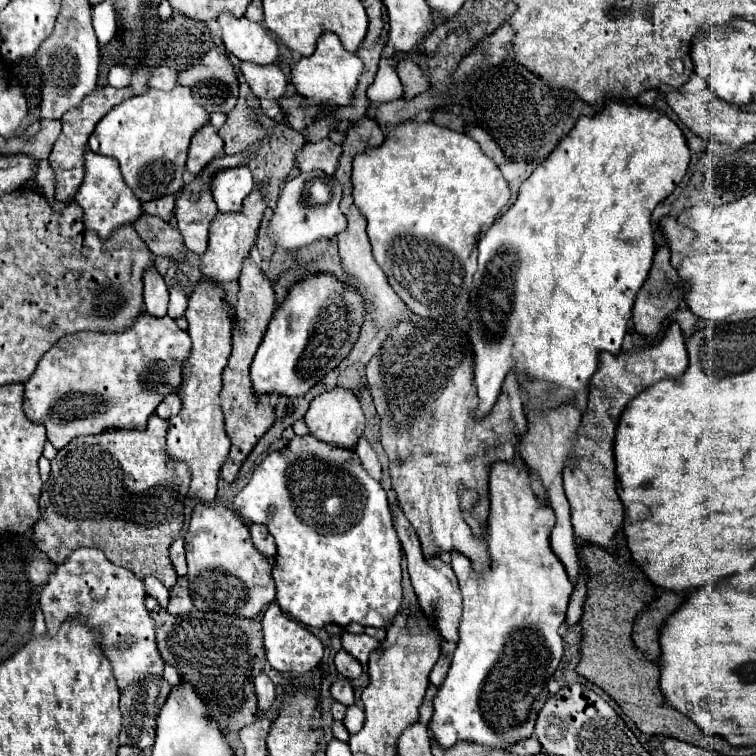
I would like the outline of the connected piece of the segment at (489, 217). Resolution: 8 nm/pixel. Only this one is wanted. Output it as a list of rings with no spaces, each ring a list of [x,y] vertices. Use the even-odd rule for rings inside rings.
[[[404,120],[398,126],[394,126],[388,132],[388,136],[384,138],[384,144],[380,144],[380,148],[368,148],[368,152],[362,152],[360,156],[356,156],[356,160],[352,164],[354,164],[354,170],[352,170],[354,204],[360,208],[360,212],[368,220],[368,236],[370,236],[372,252],[374,252],[376,262],[384,270],[390,286],[410,306],[410,310],[422,318],[440,318],[440,316],[452,316],[452,314],[462,316],[462,310],[468,306],[472,276],[476,272],[476,256],[478,256],[476,242],[480,238],[480,232],[482,232],[482,228],[490,228],[494,224],[494,220],[498,218],[498,214],[506,208],[506,204],[510,200],[510,188],[508,188],[506,180],[502,178],[500,168],[480,150],[478,142],[474,142],[470,136],[466,136],[462,132],[454,132],[444,126],[438,126],[434,122],[416,122],[416,120]]]

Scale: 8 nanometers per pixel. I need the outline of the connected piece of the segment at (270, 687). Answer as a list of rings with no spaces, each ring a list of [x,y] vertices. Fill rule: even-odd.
[[[260,674],[254,682],[256,686],[256,698],[258,698],[258,710],[266,712],[272,708],[274,698],[276,698],[276,686],[272,684],[272,680],[266,674]]]

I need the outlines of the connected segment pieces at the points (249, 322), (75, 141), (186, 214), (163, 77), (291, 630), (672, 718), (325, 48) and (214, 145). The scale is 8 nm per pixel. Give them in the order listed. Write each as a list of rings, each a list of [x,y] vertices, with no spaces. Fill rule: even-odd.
[[[246,258],[242,274],[240,274],[240,292],[238,292],[238,302],[236,302],[236,324],[232,328],[232,354],[230,360],[224,368],[224,388],[222,388],[222,410],[226,418],[226,434],[230,436],[230,454],[222,466],[222,478],[226,482],[234,482],[238,476],[238,470],[246,456],[252,452],[256,442],[266,434],[266,430],[274,424],[274,408],[270,406],[270,396],[256,396],[252,392],[252,380],[250,380],[250,364],[252,358],[264,338],[266,324],[270,322],[274,310],[276,310],[276,300],[274,300],[274,290],[270,286],[270,280],[262,276],[262,272],[254,266],[250,258]]]
[[[106,86],[106,88],[94,90],[90,96],[84,98],[84,102],[78,108],[66,112],[66,116],[62,118],[62,132],[60,132],[60,136],[58,136],[52,152],[48,156],[48,162],[50,162],[50,166],[52,166],[54,174],[56,174],[56,192],[54,192],[56,196],[54,198],[58,202],[68,202],[76,194],[76,190],[80,188],[80,184],[82,184],[82,178],[84,178],[84,150],[86,150],[88,138],[94,132],[96,124],[114,106],[118,106],[120,102],[124,102],[126,98],[132,98],[132,96],[134,96],[134,92],[130,88],[120,88],[118,90],[118,88]]]
[[[200,174],[190,184],[184,184],[176,198],[176,220],[178,230],[188,250],[204,254],[208,246],[208,228],[218,208],[212,200],[210,188],[200,184]]]
[[[158,66],[150,70],[150,80],[148,86],[156,90],[172,90],[176,86],[176,70],[168,66]]]
[[[274,601],[268,606],[268,610],[264,612],[262,628],[264,628],[264,648],[266,648],[268,664],[280,674],[296,676],[296,674],[306,674],[306,672],[310,672],[310,668],[320,664],[324,646],[298,620],[292,619],[283,613],[279,605]]]
[[[616,532],[616,548],[612,552],[606,548],[596,548],[596,544],[578,544],[578,556],[580,560],[584,556],[588,578],[584,612],[580,618],[582,644],[576,672],[588,682],[602,688],[638,726],[640,732],[674,736],[682,742],[704,746],[702,730],[664,702],[664,696],[658,690],[658,664],[644,660],[632,642],[632,622],[636,614],[648,604],[648,598],[656,596],[656,588],[634,566],[624,534]]]
[[[322,32],[318,38],[316,52],[308,58],[300,58],[292,66],[290,82],[294,84],[294,88],[298,90],[300,96],[304,96],[306,100],[310,100],[314,104],[330,100],[336,106],[346,106],[352,100],[352,94],[356,90],[362,70],[364,70],[362,60],[354,52],[344,50],[344,46],[340,44],[340,40],[334,32]]]
[[[204,124],[204,128],[200,128],[190,142],[190,150],[188,150],[188,160],[186,160],[186,168],[192,174],[202,172],[202,168],[222,150],[222,138],[216,134],[216,130],[212,128],[212,124]]]

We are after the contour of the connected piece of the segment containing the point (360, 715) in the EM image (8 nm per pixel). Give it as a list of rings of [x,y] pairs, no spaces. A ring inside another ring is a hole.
[[[350,706],[346,710],[346,718],[344,718],[344,726],[348,728],[350,734],[356,734],[362,730],[364,726],[364,710],[360,710],[358,706]]]

